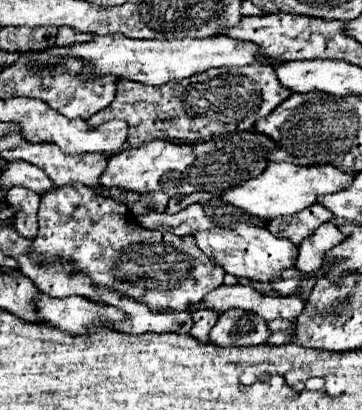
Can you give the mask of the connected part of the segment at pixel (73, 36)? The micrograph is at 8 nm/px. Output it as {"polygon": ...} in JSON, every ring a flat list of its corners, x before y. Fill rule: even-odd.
{"polygon":[[59,27,59,33,57,33,57,45,73,45,73,43,85,43,85,41,91,41,91,35,85,35,85,33,79,33,71,27]]}

